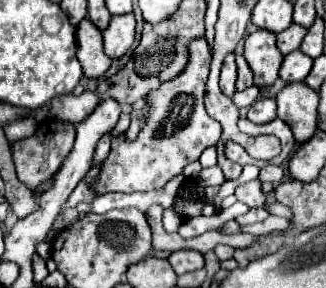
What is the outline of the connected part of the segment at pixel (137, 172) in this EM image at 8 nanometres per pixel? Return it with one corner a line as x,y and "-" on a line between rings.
205,38
191,42
191,60
183,74
167,84
161,84
155,92
147,96
151,104
145,126
141,128
135,142
125,142
123,136
115,138
111,144
111,154
101,168
97,186
93,188
99,194
105,192
147,192
161,190
171,178
175,178
187,164
199,160
201,152
207,146
215,146
221,128
213,120
203,104
205,82
209,76
211,52

